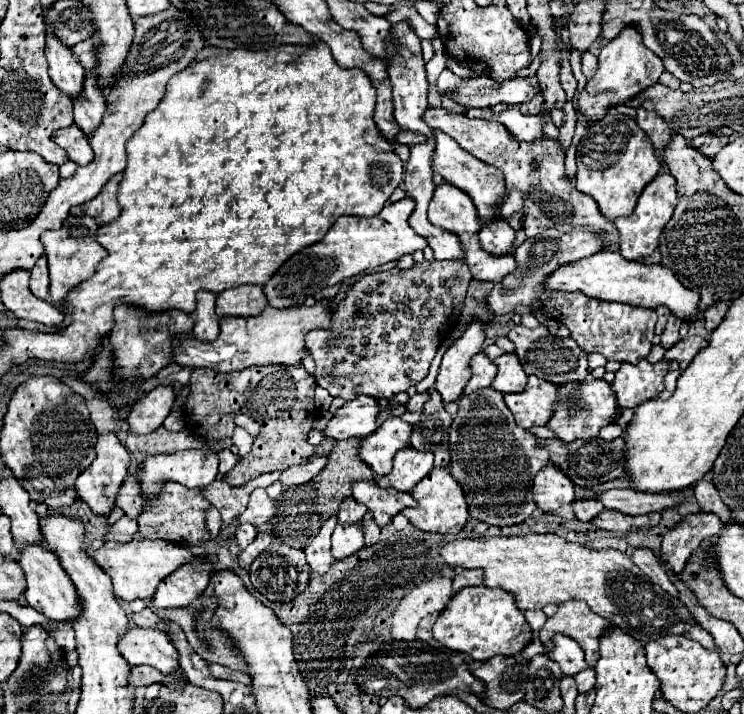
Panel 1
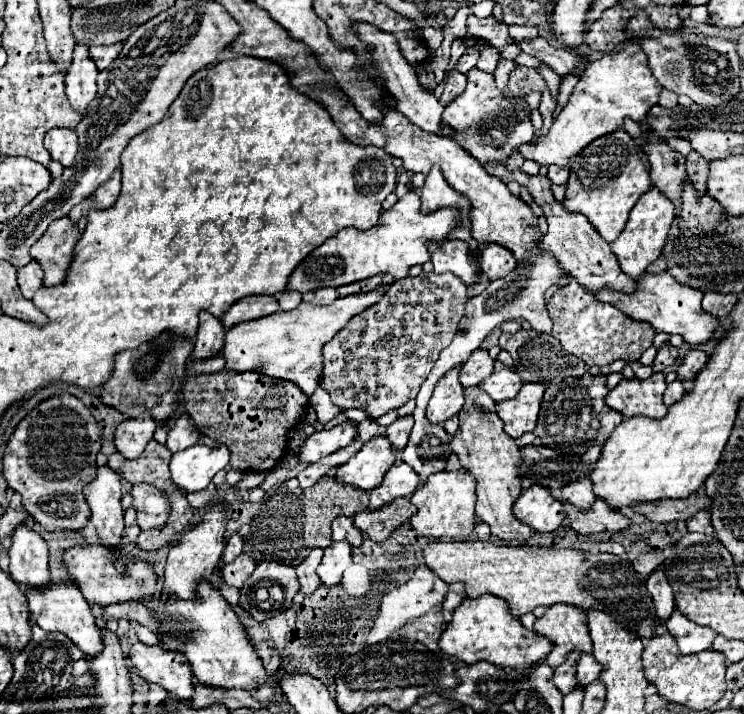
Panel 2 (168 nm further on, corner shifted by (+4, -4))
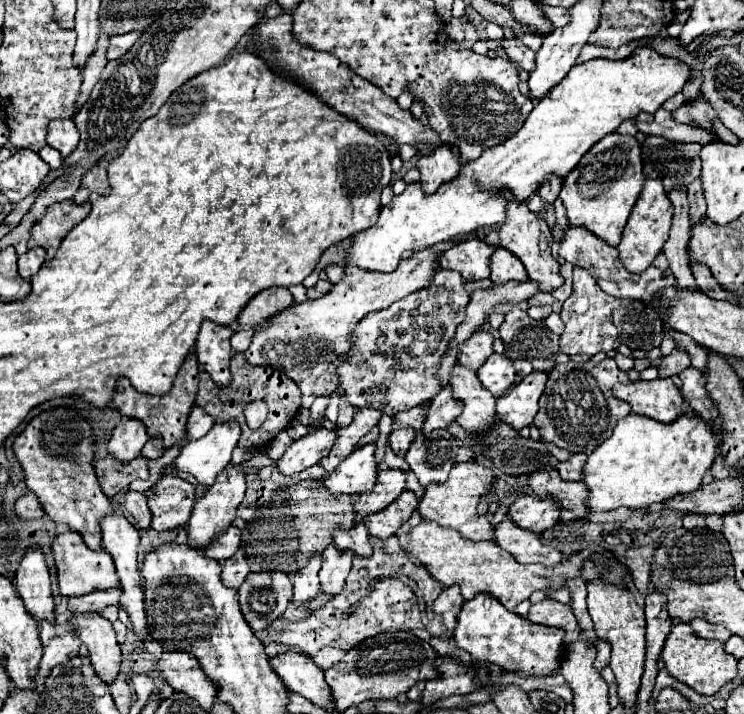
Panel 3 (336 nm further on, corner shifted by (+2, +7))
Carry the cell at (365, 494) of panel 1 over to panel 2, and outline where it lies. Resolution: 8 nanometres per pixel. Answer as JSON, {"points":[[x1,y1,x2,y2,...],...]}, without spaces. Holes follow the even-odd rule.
{"points":[[396,498,392,504,382,506,380,510,364,510,354,516,356,528,360,528,374,542,386,540,400,524,408,522,410,516,416,514,416,508,408,498]]}

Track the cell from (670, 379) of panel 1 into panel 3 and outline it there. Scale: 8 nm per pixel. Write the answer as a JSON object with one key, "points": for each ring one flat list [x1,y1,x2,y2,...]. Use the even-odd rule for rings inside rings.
{"points":[[690,367,686,371,680,373,682,379,682,397,686,399,686,403,704,419,718,419,718,407,712,401,712,397,706,391,706,379,702,373,698,373,698,369]]}

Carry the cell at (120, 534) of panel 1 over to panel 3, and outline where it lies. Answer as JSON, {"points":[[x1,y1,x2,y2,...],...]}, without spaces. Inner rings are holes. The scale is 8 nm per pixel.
{"points":[[128,491,128,493,126,493,126,509,128,509,128,513,134,517,138,529,148,529,148,527,150,527,152,513,150,513,148,499,146,499,144,493]]}

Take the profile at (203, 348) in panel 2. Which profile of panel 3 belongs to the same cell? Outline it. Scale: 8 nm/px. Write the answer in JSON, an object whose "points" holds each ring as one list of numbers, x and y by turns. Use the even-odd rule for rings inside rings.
{"points":[[204,321,196,339,196,359,200,367,206,373,210,373,212,381,218,387,230,385,230,357,232,357,230,337,232,337,230,327]]}

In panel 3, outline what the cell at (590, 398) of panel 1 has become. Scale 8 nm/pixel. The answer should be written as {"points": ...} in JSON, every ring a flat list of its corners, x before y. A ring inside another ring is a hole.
{"points":[[606,357,598,365,568,361,554,365,548,373,546,389,540,397,540,411,534,417,534,425,540,429,544,441,550,441,570,453,590,455,602,441,606,441,616,421,630,415,630,405,614,397,614,383,630,383,628,373,620,371,614,359]]}

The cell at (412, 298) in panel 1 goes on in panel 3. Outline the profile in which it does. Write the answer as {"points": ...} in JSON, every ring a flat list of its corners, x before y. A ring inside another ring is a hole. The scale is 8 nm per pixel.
{"points":[[438,269,434,277,434,285,430,289,412,293,406,299,396,301,390,305,386,311,370,313,370,317,364,317,356,325,356,339,352,343,352,351,348,353,348,359,340,365,340,387,344,389,346,399,354,407,372,407,388,415,396,415,400,411,408,411,412,407,422,405,424,401,434,399,442,385,438,379,438,369,442,355,446,353,450,341,454,339,456,327,464,321,466,317,466,305,470,297,464,289,464,281,458,273,448,271,448,269]]}

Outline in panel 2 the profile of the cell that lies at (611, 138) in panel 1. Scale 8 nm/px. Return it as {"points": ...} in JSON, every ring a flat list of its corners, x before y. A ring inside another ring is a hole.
{"points":[[616,130,592,140,592,144,572,158,564,204,570,212,582,212,592,226,598,228,600,236,612,242,626,226,628,214,638,198,648,192,650,186,650,168,642,162,640,146,628,132]]}

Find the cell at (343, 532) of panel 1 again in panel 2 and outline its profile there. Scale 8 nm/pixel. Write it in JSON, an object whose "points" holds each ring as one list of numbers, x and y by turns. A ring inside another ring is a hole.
{"points":[[346,540,334,542,324,550,324,558,318,566,318,576,322,578,322,584,334,586,342,580,344,570,352,564,352,548]]}

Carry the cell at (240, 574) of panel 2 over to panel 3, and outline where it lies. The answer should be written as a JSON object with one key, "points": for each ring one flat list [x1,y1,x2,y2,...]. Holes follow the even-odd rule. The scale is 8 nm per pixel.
{"points":[[238,551,236,555,232,555,230,559,224,561,224,567,222,567,222,583,226,587,230,587,230,589,238,589,242,585,242,581,246,579,248,573,250,573,248,561]]}

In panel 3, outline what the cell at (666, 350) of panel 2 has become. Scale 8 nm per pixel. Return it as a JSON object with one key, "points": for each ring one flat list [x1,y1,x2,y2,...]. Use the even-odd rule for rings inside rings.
{"points":[[674,349,668,357,662,357,662,365,658,367,660,377,672,377,672,375,680,375,684,369,690,367,690,357,686,357,686,353,682,353,680,349]]}

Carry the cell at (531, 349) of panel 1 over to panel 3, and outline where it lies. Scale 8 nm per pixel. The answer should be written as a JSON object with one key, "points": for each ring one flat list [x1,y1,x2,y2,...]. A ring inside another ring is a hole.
{"points":[[512,307,500,325,500,339,504,341,504,355,508,359,552,359,560,353,560,337,554,335,542,321,534,321,520,307]]}

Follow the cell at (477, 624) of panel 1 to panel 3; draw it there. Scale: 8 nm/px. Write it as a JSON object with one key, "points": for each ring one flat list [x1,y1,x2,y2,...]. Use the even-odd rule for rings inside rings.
{"points":[[478,593,474,599,466,601,458,625,454,629,454,641,460,649,468,651,474,661,488,661,500,665,504,671,524,673,526,677,546,677,556,675,562,663,564,651,564,631,544,625,534,625,516,613,502,607,502,603,488,593]]}

